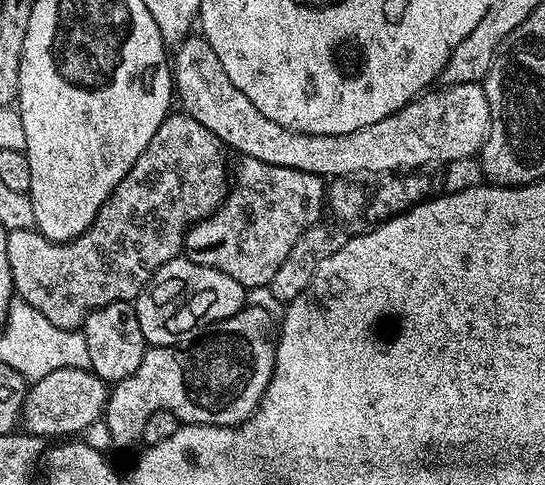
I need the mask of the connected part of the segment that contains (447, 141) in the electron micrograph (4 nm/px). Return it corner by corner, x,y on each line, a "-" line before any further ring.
191,33
184,42
177,44
172,55
172,74
177,102
182,102
181,110
190,115
204,129
213,133
231,152
239,151
239,156
256,161
264,161
268,165
284,165
288,169
300,169
304,173
322,176
323,180
362,177
358,175
385,176
387,173
414,173
419,169
430,169
437,163
458,163
461,159
470,159
481,152
490,132
490,110
486,88
482,83
465,83
464,85
443,86
442,91
427,90
410,103
405,103
396,113
384,117
384,121
376,121
376,125
364,125
364,129
356,129
356,133
336,133
335,135
309,135
284,129
284,125
276,125
269,117
264,117
232,81
228,81
228,73
224,73
224,65
220,65
220,57
212,53
212,45
203,39
201,34

